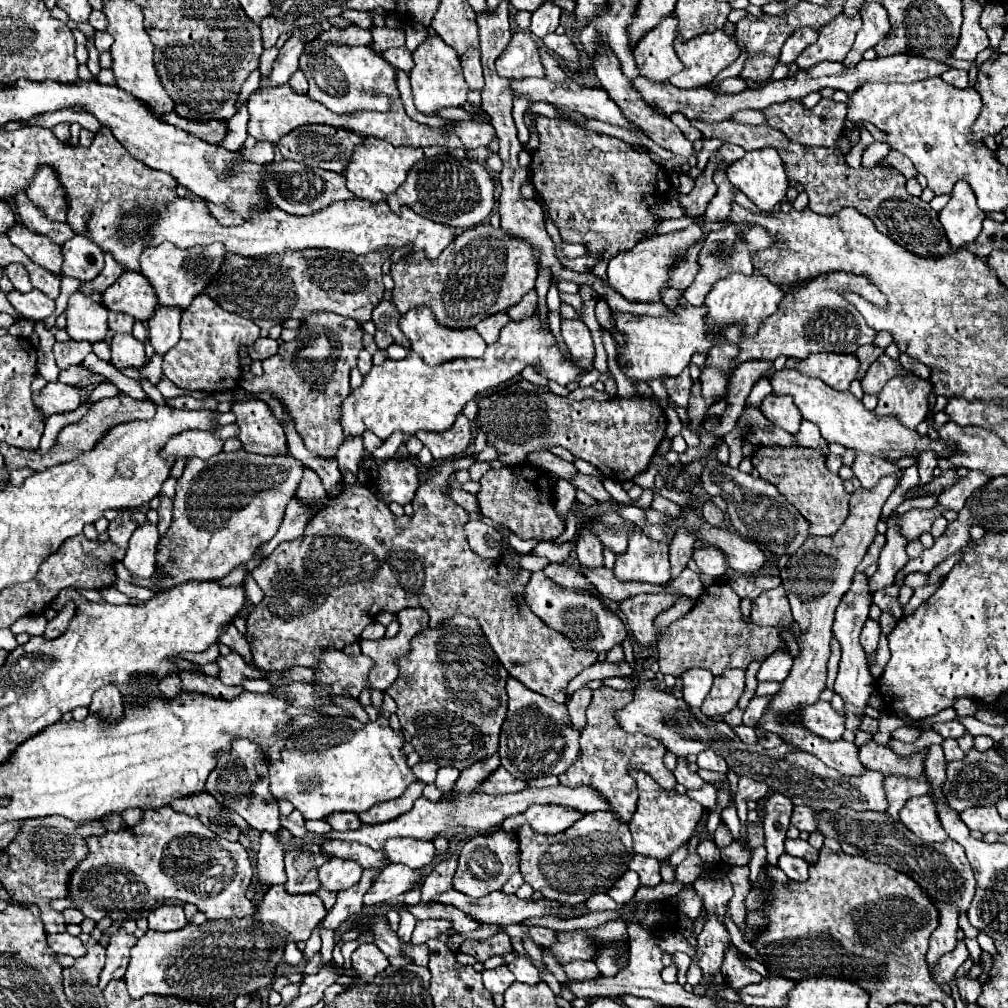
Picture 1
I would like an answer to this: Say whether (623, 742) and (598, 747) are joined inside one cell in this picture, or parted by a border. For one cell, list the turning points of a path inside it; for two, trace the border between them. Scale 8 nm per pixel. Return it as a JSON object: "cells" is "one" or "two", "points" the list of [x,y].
{"cells":"one","points":[[611,737]]}

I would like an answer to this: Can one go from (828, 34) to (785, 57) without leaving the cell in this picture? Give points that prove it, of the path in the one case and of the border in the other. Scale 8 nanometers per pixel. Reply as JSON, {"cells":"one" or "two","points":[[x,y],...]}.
{"cells":"two","points":[[795,62],[797,60],[797,57],[805,50],[805,47],[808,47],[809,45],[812,45],[813,43],[817,42],[817,29]]}

